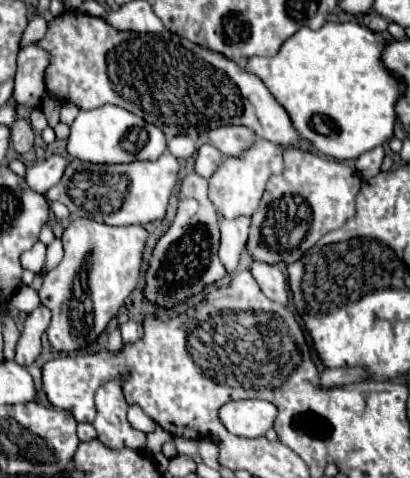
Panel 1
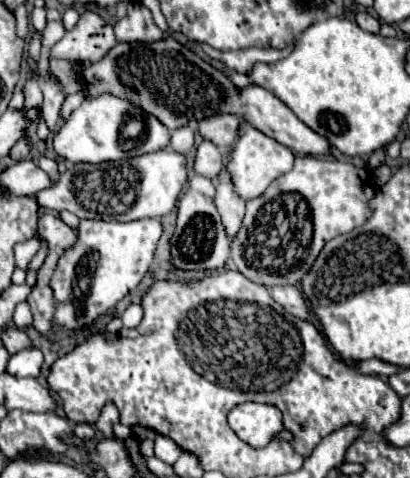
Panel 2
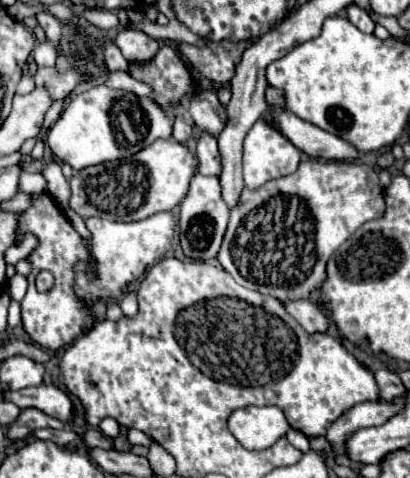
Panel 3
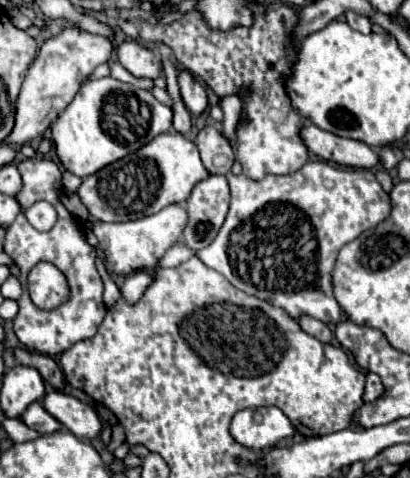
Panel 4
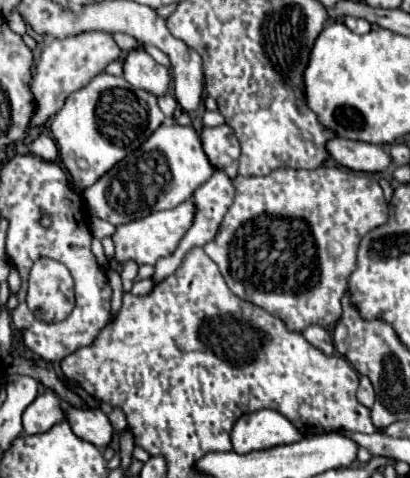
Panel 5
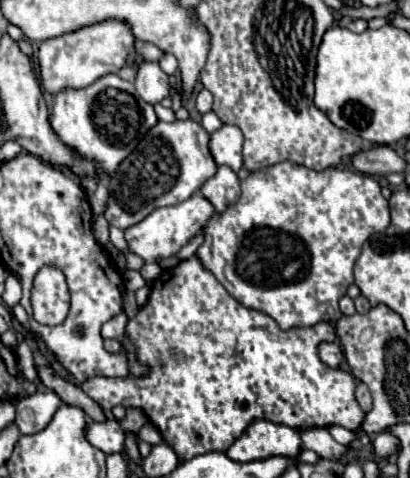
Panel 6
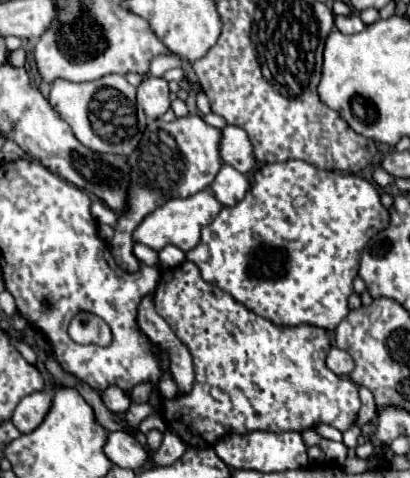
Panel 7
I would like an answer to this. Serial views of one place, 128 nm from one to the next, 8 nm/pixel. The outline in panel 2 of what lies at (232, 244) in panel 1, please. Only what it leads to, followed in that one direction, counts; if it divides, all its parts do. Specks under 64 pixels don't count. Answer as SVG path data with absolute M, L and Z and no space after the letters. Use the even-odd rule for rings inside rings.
M222 168L220 176L216 178L216 206L222 216L222 222L226 226L228 238L234 238L238 232L242 218L244 218L244 200L236 196L232 176L228 176L228 170Z

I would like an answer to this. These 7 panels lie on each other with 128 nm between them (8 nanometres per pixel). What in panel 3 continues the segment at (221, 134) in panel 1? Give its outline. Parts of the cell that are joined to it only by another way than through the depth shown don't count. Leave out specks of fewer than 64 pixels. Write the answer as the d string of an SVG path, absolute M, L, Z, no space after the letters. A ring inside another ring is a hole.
M200 90L190 96L190 116L204 132L218 136L226 124L226 110L220 106L216 92Z

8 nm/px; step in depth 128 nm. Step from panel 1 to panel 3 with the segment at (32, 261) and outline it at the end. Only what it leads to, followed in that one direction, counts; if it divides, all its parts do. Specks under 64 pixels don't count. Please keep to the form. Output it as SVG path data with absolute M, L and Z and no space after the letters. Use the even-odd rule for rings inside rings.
M28 234L20 244L8 248L8 252L4 254L6 264L16 264L18 260L24 260L24 258L36 248L36 244L38 244L38 240L36 240L32 234Z

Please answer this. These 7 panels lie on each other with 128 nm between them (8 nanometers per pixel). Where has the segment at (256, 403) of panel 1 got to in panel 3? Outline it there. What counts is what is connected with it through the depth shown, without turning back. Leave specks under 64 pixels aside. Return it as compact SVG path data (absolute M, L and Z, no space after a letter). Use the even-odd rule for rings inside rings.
M248 406L232 412L228 428L244 448L266 450L278 438L286 436L290 424L278 406Z

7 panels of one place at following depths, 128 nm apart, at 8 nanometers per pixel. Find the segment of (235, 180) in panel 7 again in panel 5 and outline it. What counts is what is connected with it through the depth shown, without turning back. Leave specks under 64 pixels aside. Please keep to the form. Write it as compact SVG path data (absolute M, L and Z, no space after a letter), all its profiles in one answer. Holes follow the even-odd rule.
M214 170L214 174L210 176L210 180L208 180L208 182L204 182L204 184L194 192L194 204L196 204L194 224L192 224L192 226L190 226L190 230L184 234L184 238L182 238L182 242L178 244L176 252L174 252L172 256L168 256L166 260L160 260L160 262L156 264L154 282L160 282L160 280L168 278L168 276L170 276L170 274L172 274L172 272L182 264L184 256L186 256L192 248L196 248L196 246L204 246L204 244L208 244L208 240L212 240L212 238L216 236L218 226L220 226L220 222L222 222L224 214L228 212L228 208L230 208L232 200L234 200L234 186L232 186L232 180L228 178L228 174L226 174L226 172Z

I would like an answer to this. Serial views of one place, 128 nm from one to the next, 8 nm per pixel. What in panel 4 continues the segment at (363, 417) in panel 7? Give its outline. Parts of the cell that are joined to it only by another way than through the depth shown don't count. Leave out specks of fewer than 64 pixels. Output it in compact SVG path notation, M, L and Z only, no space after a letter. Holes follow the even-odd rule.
M368 372L368 374L366 374L366 388L364 388L362 400L364 400L364 402L374 402L382 392L384 392L384 386L382 386L380 378L378 378L376 374Z

